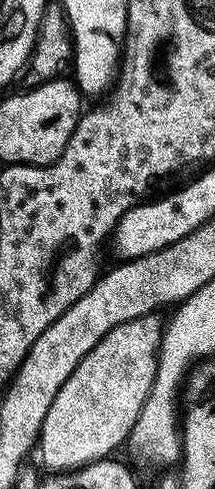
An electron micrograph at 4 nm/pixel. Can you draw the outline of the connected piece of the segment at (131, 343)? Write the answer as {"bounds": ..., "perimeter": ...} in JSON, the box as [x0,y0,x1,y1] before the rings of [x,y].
{"bounds":[38,313,164,473],"perimeter":[[[159,313],[144,314],[132,321],[116,325],[95,348],[78,364],[78,368],[67,378],[66,384],[59,389],[54,402],[43,420],[40,429],[38,454],[50,472],[63,473],[76,470],[92,462],[107,459],[119,445],[122,446],[137,420],[137,416],[152,390],[157,374],[157,356],[160,353],[160,342],[163,334],[164,320]]]}

